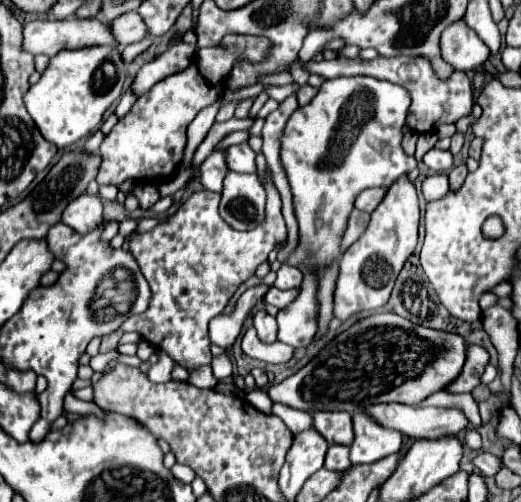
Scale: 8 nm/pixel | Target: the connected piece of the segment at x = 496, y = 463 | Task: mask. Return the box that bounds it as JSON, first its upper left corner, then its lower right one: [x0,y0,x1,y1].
[473,453,501,477]

